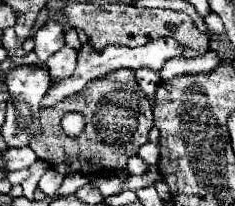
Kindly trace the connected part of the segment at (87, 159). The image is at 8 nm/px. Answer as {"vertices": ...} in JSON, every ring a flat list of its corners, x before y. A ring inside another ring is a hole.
{"vertices":[[119,69,97,81,89,81,81,93,69,95,53,107,43,107,39,111,43,125,43,135,31,139,29,147,39,159,49,163,61,175,89,175,89,173,119,173,129,175,127,159,139,151,143,143,149,141,149,131,153,127,153,111,147,103,141,87,137,85,135,73,131,69],[67,111,81,111,85,115,85,131,79,137,67,137,61,131,61,117]]}

